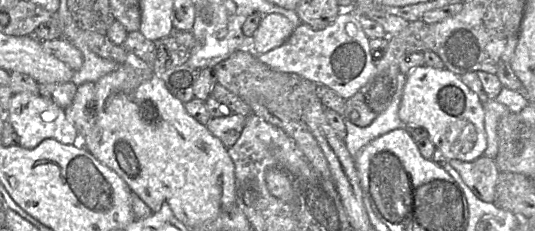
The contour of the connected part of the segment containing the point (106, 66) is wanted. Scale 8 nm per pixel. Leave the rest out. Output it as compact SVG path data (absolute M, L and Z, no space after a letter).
M73 39L70 43L78 48L83 55L83 65L78 71L74 72L71 80L76 86L86 82L96 83L100 78L117 70L120 66L111 60L101 58L95 54L80 39Z

